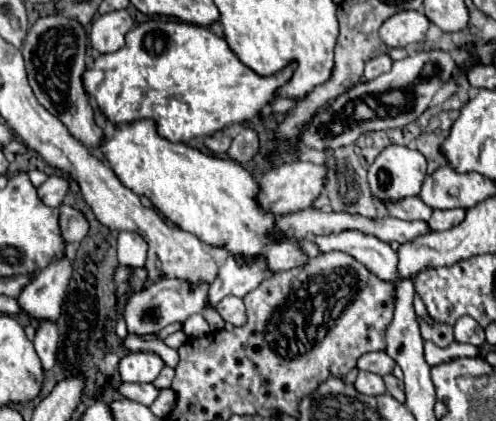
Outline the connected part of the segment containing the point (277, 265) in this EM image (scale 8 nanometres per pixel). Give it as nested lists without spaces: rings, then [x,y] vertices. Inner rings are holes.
[[[136,120],[124,126],[116,126],[114,134],[110,138],[104,138],[100,144],[100,152],[104,160],[110,164],[118,180],[130,188],[138,196],[146,196],[154,208],[158,208],[168,220],[172,220],[178,228],[198,236],[204,244],[210,246],[222,246],[234,256],[264,256],[268,260],[268,272],[276,274],[282,270],[290,270],[294,266],[306,264],[306,254],[300,250],[300,246],[294,240],[278,242],[278,236],[272,234],[272,226],[276,216],[260,210],[256,202],[258,184],[252,178],[250,172],[246,172],[238,162],[228,158],[216,158],[202,154],[196,148],[190,148],[186,144],[172,144],[170,140],[162,138],[156,130],[154,120]]]

